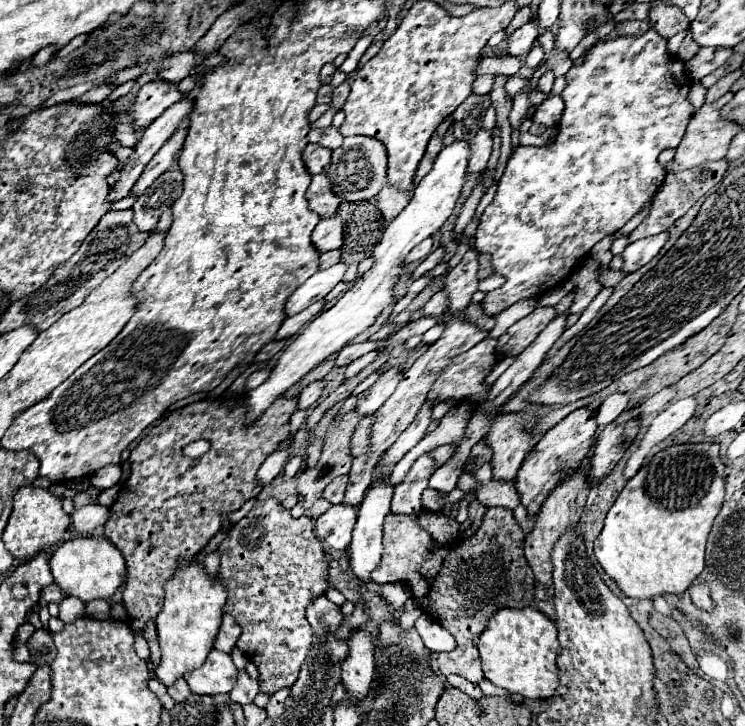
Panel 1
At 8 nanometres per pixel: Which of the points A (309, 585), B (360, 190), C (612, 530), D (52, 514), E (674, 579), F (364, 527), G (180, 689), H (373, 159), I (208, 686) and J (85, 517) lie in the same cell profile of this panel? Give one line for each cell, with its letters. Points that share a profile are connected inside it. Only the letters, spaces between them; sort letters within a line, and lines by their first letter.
A
B H
C E
D
F
G
I
J

